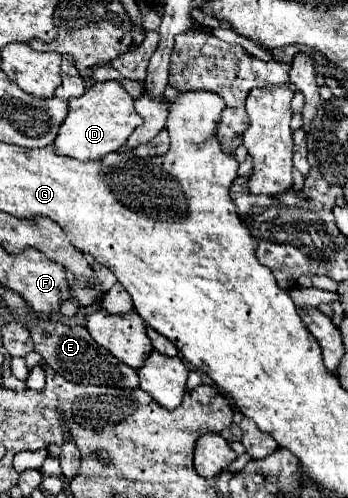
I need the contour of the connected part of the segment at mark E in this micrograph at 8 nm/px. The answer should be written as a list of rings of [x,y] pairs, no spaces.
[[[35,319],[29,325],[29,331],[35,343],[35,351],[43,357],[47,367],[59,371],[65,379],[71,379],[73,383],[83,383],[83,385],[109,385],[109,387],[127,387],[127,389],[139,387],[137,371],[133,371],[129,365],[121,363],[109,351],[97,345],[91,339],[91,335],[85,331],[85,327],[67,327],[59,321]]]

